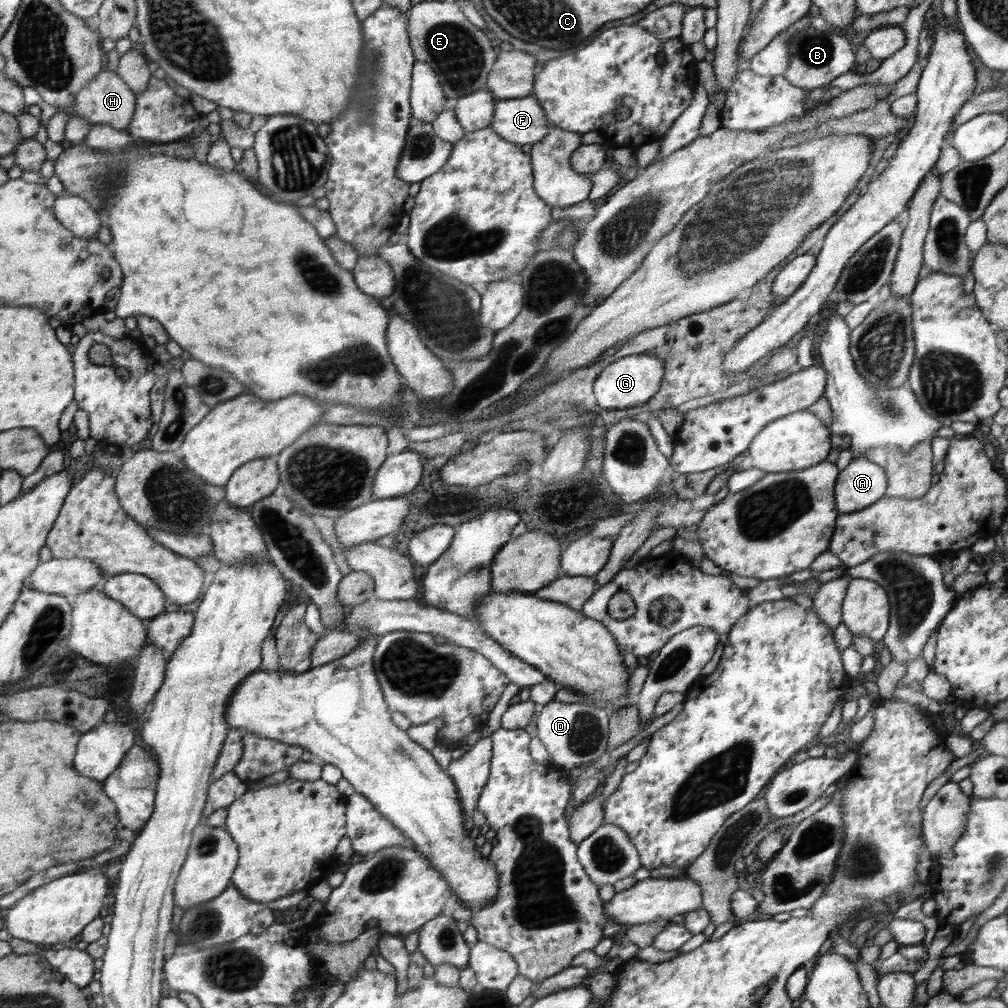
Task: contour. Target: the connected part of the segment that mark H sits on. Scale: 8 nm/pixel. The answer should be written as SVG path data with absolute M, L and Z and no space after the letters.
M107 69L86 90L79 94L75 104L70 106L70 113L87 118L92 124L109 124L118 130L130 130L137 113L138 94L124 81L119 71Z

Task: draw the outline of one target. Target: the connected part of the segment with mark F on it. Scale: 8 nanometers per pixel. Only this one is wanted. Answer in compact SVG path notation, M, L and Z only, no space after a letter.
M529 95L498 99L490 127L508 142L524 145L542 141L550 132L552 122L538 99Z

